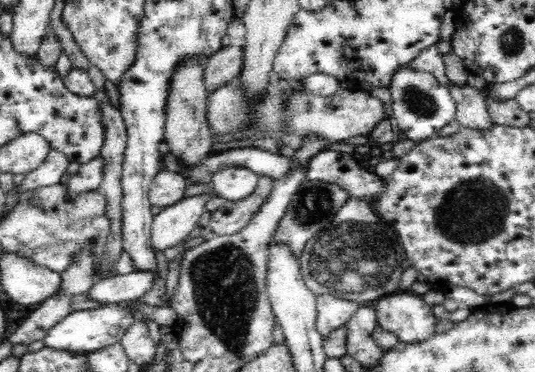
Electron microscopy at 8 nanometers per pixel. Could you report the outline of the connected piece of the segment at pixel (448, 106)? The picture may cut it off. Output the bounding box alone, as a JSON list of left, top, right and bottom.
[388,64,457,142]

